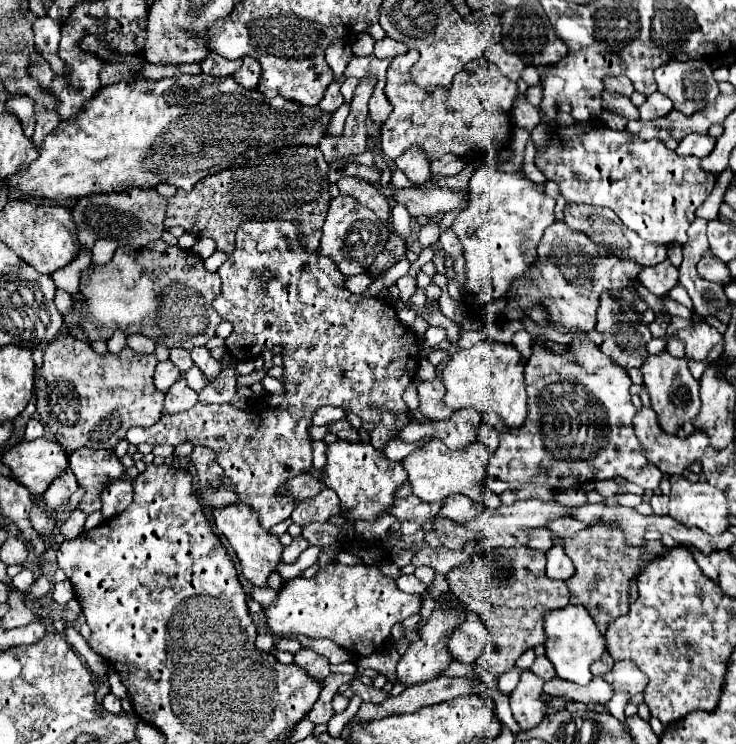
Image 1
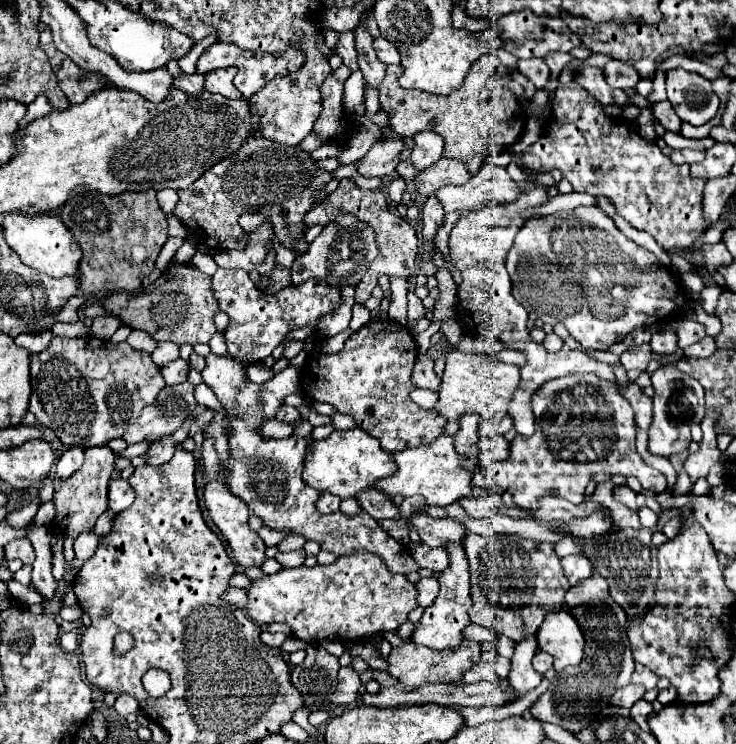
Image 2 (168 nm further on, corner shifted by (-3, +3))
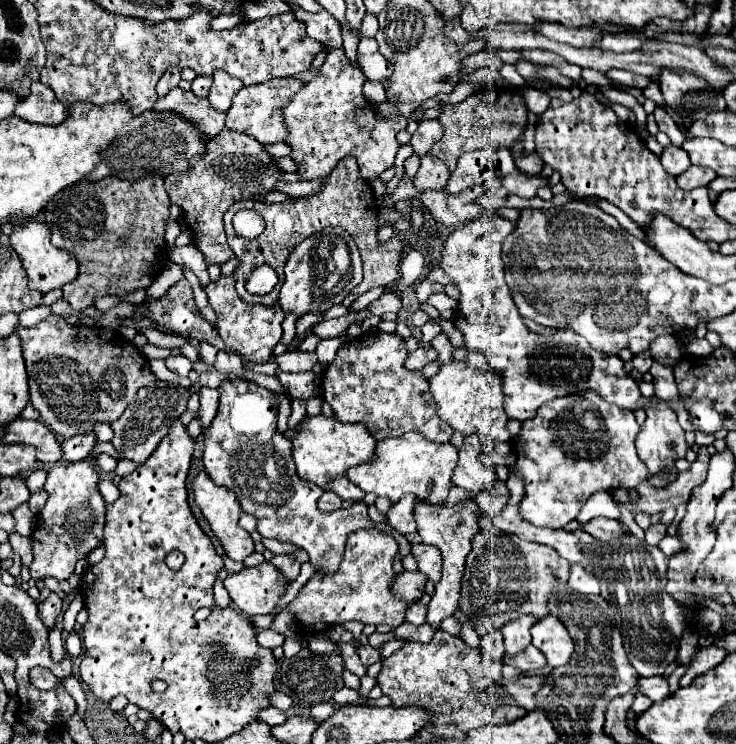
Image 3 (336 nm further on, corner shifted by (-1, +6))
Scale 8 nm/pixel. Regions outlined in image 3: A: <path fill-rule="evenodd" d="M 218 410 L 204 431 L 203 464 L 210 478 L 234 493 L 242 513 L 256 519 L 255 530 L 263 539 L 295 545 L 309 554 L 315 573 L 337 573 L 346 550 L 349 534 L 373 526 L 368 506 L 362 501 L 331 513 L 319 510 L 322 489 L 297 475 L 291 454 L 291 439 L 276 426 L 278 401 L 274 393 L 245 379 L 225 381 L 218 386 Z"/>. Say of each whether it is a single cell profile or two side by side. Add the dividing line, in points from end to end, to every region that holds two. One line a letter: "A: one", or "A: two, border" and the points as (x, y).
A: one

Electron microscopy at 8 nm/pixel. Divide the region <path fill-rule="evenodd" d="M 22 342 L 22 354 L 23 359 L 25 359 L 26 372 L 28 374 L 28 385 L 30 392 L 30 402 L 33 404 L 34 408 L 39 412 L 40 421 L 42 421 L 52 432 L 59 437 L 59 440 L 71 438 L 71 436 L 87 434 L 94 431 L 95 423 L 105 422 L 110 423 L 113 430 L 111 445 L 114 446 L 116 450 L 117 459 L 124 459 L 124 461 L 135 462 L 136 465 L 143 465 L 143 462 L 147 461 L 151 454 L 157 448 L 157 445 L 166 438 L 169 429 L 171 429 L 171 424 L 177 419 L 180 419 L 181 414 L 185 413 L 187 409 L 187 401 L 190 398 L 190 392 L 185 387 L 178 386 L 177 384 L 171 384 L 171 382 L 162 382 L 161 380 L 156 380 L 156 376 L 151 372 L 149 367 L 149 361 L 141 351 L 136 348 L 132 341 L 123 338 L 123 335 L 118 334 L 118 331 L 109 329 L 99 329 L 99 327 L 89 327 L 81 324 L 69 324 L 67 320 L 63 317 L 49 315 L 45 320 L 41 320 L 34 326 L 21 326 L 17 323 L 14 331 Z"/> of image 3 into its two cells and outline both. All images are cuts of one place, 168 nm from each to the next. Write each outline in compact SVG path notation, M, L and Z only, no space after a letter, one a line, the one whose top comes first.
M49 315L34 326L25 328L17 323L14 332L22 342L30 402L39 412L40 421L48 426L59 440L92 432L97 422L115 422L135 400L138 390L151 386L156 381L156 376L149 367L150 360L141 354L132 341L118 334L118 331L69 324L63 317Z
M161 380L140 388L135 400L127 406L123 414L119 415L115 422L110 422L113 430L111 445L116 450L117 459L143 465L143 462L154 454L157 445L166 438L172 422L180 419L181 414L185 413L189 396L190 392L185 387Z

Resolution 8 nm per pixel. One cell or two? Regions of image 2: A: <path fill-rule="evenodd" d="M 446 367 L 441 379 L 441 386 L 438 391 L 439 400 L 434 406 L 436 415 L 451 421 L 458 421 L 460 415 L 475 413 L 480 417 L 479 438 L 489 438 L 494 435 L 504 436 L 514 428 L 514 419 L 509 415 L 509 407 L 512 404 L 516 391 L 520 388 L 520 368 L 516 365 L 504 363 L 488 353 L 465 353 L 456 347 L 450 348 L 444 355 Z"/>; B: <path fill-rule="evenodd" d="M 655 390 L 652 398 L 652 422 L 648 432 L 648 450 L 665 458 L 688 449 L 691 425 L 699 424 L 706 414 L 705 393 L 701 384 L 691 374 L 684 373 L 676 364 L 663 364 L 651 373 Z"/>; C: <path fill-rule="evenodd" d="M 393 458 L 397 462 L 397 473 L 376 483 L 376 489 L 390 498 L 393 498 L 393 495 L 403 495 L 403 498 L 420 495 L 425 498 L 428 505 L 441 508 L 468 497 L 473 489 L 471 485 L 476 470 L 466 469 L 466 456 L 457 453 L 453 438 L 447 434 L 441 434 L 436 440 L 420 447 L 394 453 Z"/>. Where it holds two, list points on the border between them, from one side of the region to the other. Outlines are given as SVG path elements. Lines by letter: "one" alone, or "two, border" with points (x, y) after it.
A: one
B: one
C: one

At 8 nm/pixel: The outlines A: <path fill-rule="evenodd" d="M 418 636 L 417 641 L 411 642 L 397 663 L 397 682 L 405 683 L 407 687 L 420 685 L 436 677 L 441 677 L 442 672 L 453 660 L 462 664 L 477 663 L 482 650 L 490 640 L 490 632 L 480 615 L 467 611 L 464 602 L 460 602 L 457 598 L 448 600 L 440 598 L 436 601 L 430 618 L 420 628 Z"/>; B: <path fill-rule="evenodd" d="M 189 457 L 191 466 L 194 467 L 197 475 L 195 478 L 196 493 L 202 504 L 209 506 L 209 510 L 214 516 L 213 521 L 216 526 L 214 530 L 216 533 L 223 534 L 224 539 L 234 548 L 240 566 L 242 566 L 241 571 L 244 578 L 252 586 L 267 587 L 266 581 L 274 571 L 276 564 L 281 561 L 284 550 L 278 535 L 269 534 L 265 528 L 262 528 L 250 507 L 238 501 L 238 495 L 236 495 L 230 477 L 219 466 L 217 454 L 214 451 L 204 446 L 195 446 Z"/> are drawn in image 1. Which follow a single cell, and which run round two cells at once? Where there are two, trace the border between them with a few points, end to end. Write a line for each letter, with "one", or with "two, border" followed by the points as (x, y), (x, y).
A: two, border (466, 610), (465, 619), (446, 640), (449, 654), (453, 659)
B: two, border (238, 502), (236, 501), (210, 510)

